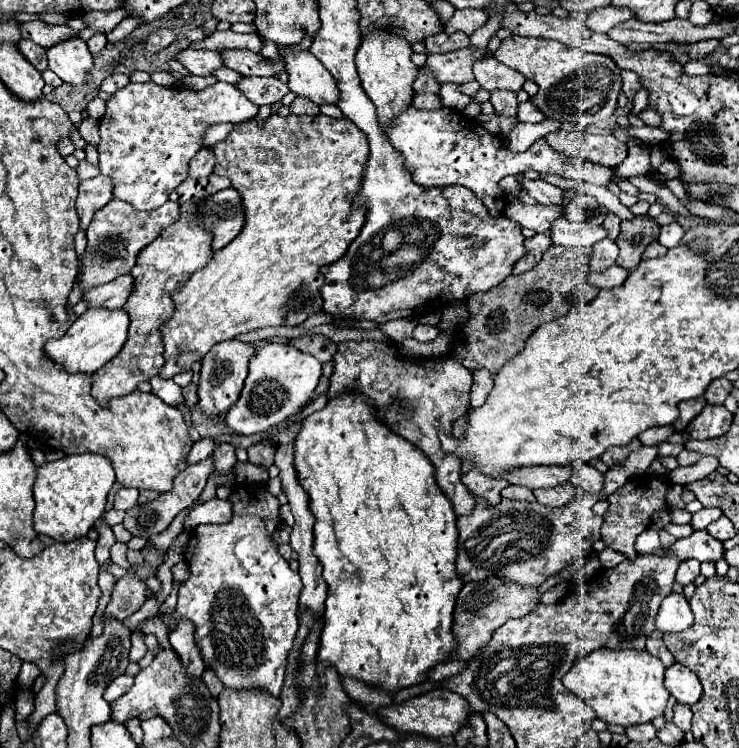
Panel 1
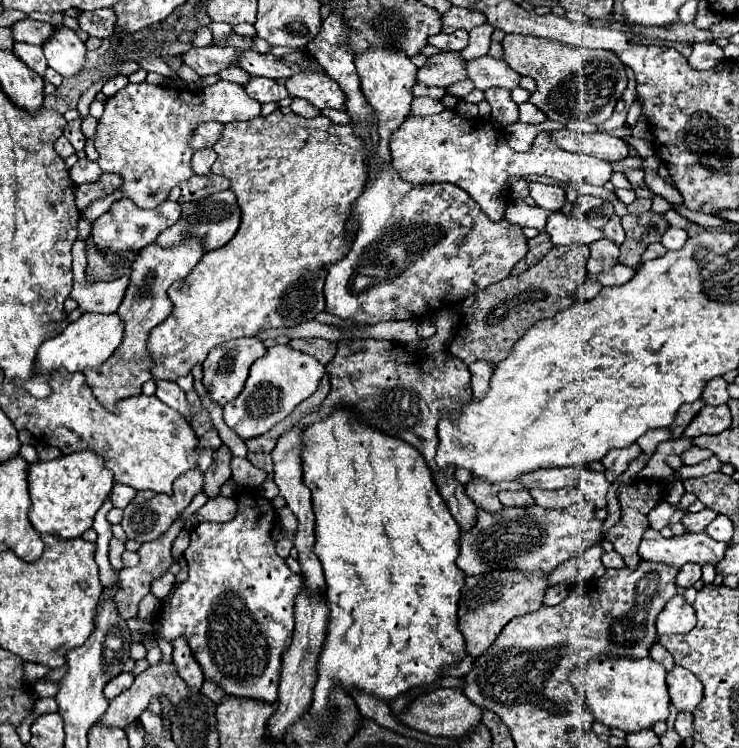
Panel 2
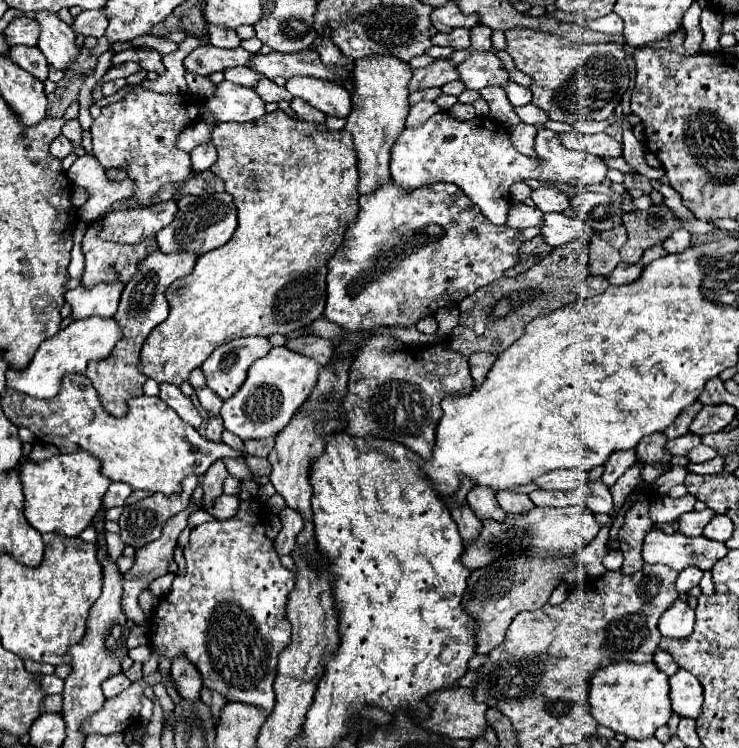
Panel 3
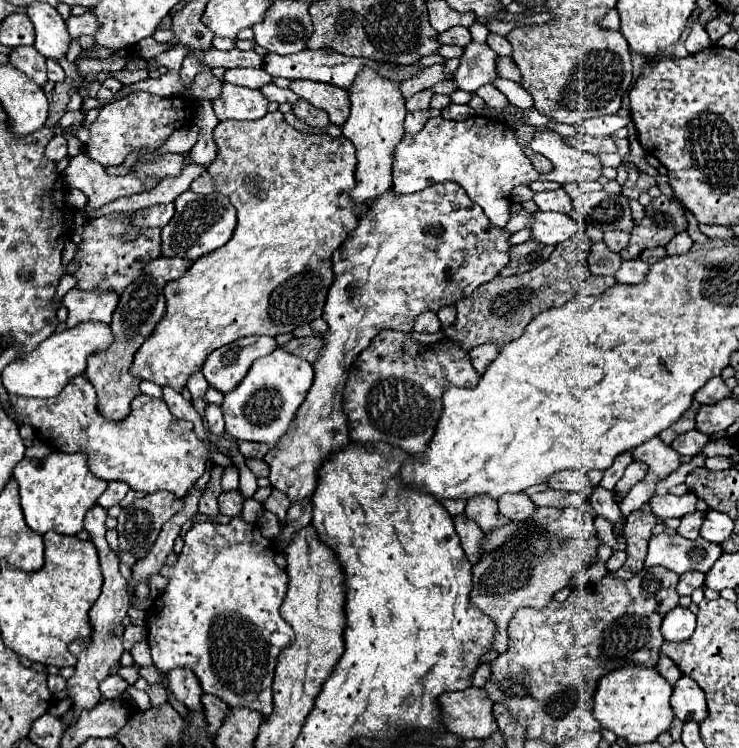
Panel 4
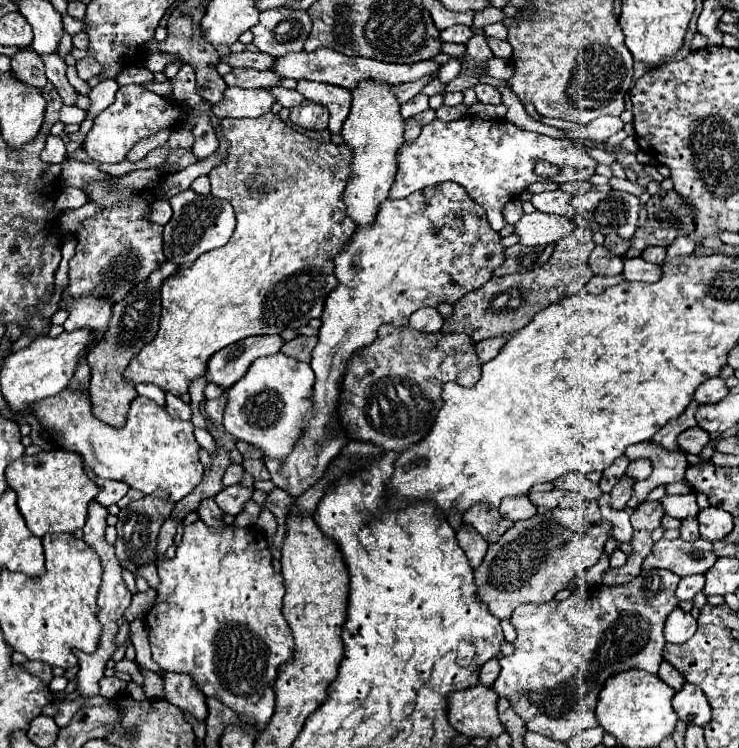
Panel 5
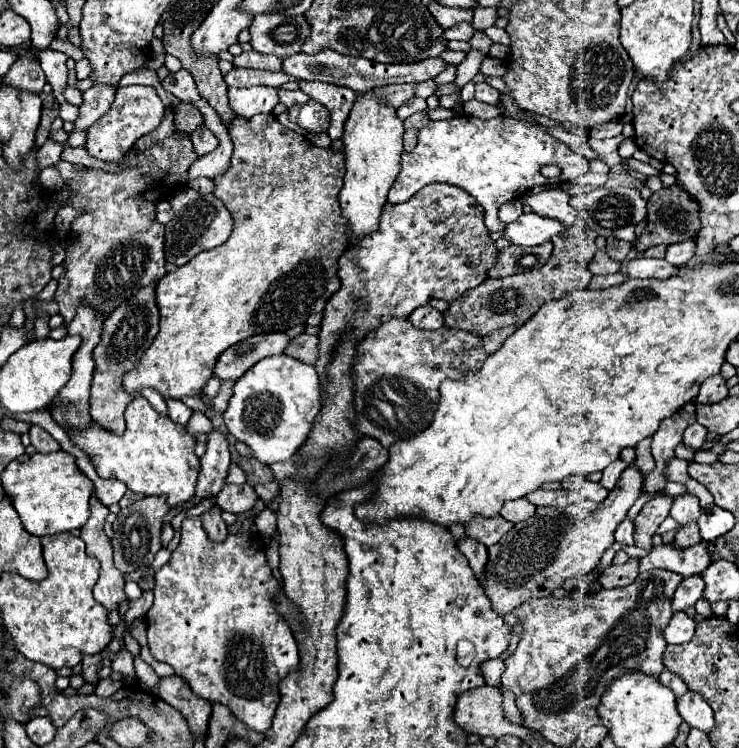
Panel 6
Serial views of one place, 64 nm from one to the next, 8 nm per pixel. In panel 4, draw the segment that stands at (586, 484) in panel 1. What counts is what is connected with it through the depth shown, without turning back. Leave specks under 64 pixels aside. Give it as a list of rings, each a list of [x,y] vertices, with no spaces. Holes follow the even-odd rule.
[[[600,484],[594,486],[594,490],[590,494],[590,506],[594,508],[594,512],[598,516],[606,516],[606,518],[610,518],[610,522],[614,526],[620,524],[620,528],[624,528],[624,518],[622,518],[620,510],[618,510],[618,504],[616,504],[614,494],[610,490],[602,488]]]

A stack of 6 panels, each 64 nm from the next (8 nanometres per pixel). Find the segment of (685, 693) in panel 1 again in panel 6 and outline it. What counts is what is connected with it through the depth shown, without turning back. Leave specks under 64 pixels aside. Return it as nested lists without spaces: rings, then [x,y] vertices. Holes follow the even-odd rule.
[[[688,690],[684,696],[676,700],[676,706],[678,706],[678,714],[682,716],[682,720],[688,722],[692,728],[700,728],[704,732],[712,728],[714,712],[700,694]]]

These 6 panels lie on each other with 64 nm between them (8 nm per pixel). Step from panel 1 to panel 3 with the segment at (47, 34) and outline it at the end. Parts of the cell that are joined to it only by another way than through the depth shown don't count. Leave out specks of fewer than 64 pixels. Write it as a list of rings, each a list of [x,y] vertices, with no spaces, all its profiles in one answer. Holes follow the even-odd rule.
[[[20,16],[20,18],[14,18],[8,24],[4,34],[6,34],[6,40],[10,42],[10,46],[16,46],[16,44],[36,46],[38,36],[40,36],[40,24],[36,20],[32,20],[32,18]]]

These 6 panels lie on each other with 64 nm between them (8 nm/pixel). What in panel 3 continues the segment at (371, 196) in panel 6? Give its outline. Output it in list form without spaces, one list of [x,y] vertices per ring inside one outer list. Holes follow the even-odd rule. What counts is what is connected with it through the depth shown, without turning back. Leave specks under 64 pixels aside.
[[[366,56],[354,62],[354,96],[352,112],[346,122],[346,130],[354,136],[354,146],[358,152],[360,170],[360,194],[376,190],[390,176],[390,148],[396,136],[404,130],[406,116],[410,110],[408,102],[408,82],[412,78],[412,68],[394,56]]]

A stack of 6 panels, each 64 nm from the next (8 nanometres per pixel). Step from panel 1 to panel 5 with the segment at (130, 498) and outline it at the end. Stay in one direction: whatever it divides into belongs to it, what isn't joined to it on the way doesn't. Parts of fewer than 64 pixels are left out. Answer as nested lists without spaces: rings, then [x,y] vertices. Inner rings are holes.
[[[96,478],[96,484],[100,486],[100,494],[96,496],[96,502],[100,502],[106,508],[116,504],[128,492],[128,484],[118,482],[118,480],[100,480],[100,478]]]

